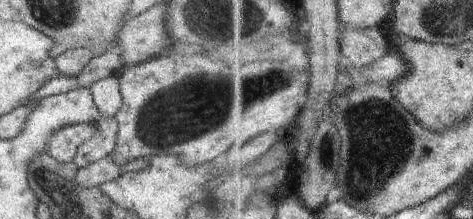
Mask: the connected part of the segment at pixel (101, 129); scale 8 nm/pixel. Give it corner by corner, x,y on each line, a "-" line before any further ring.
115,117
100,119
95,123
94,135
83,143
74,156
79,169
89,166
92,162
109,158
116,145
118,122

